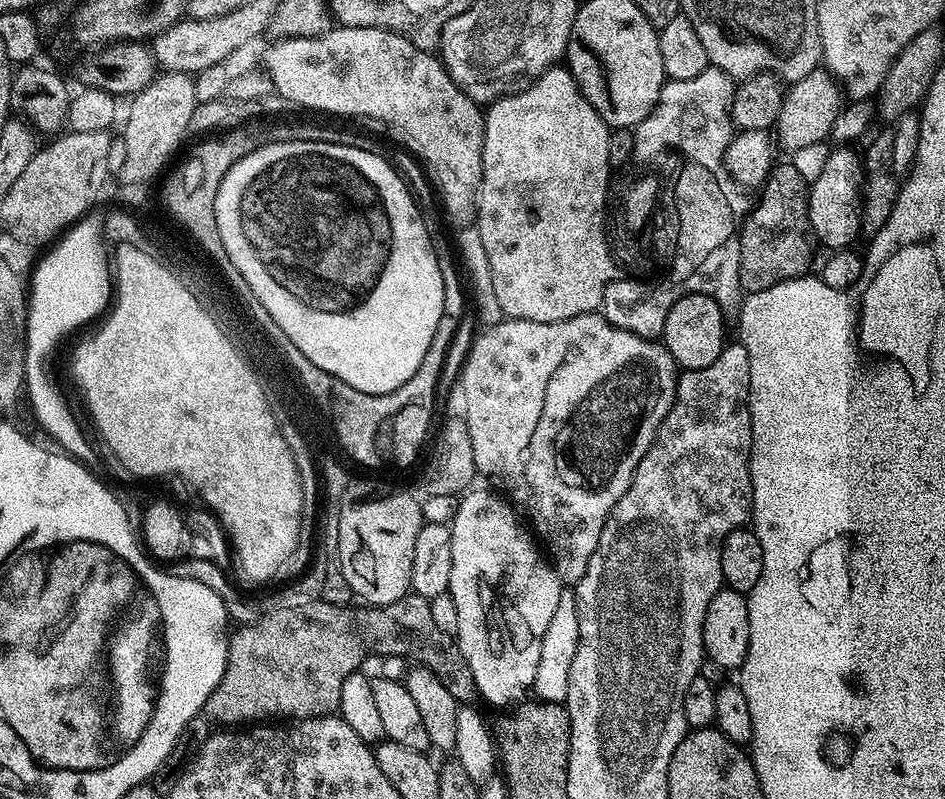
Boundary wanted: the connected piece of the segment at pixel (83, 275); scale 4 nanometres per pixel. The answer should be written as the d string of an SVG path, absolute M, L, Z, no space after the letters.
M99 208L89 209L71 228L67 229L61 238L51 245L48 251L38 262L28 286L28 314L25 324L24 341L24 392L26 400L34 412L39 426L50 434L60 445L67 455L73 459L81 459L82 438L84 436L73 412L70 410L65 398L54 384L51 376L46 370L46 362L55 350L58 342L64 336L78 329L80 326L94 319L101 311L101 314L109 307L114 292L112 283L112 272L110 260L106 258L106 242L103 237L105 211Z

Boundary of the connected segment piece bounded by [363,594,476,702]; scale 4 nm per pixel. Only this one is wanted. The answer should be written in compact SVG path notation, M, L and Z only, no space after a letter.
M415 594L398 598L398 602L390 602L379 606L368 606L364 612L364 640L372 652L380 656L413 656L415 663L422 668L429 668L450 690L457 702L468 702L476 692L476 683L472 681L470 666L466 658L462 658L460 645L455 635L441 630L434 618L430 618L430 600Z

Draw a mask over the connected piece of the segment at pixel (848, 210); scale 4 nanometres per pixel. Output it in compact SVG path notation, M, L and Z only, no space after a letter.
M848 146L832 150L822 174L811 182L808 190L808 213L813 237L828 250L844 250L860 236L860 189L862 187L862 160Z

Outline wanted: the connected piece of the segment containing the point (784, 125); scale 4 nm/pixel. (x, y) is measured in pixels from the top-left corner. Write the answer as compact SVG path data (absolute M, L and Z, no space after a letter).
M823 67L815 68L806 78L791 85L783 93L774 125L774 140L785 148L788 154L815 143L825 142L831 137L835 119L842 109L842 90Z

